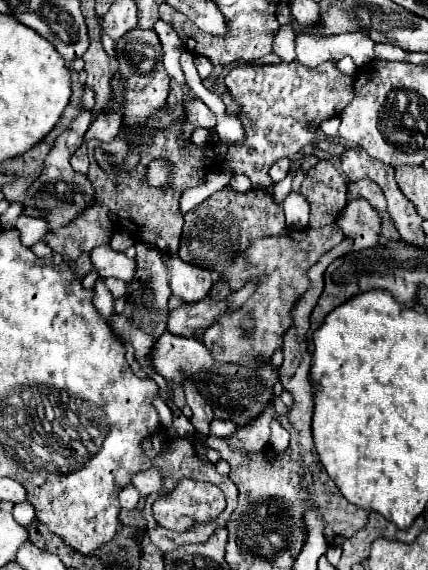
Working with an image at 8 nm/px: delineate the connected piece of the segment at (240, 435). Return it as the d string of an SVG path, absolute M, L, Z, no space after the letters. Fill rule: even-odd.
M271 399L271 405L263 413L259 413L249 423L237 427L237 431L231 433L227 439L231 443L235 443L235 447L245 449L249 453L263 451L267 441L269 441L269 433L271 433L269 423L273 421L273 417L275 417L275 405L273 405L273 399Z

